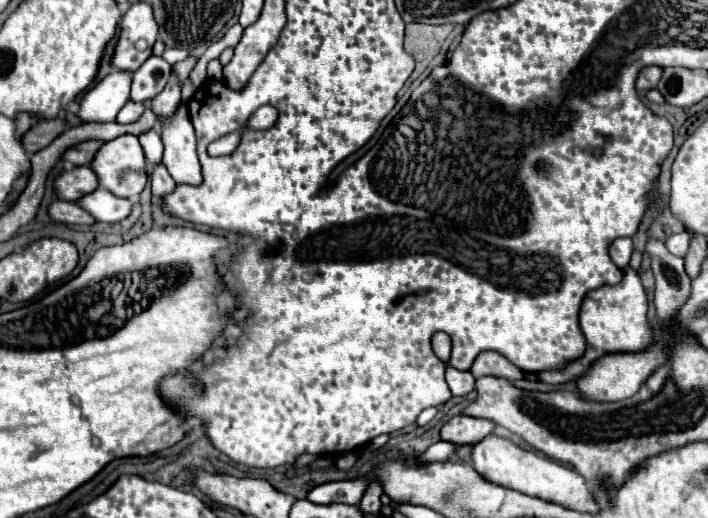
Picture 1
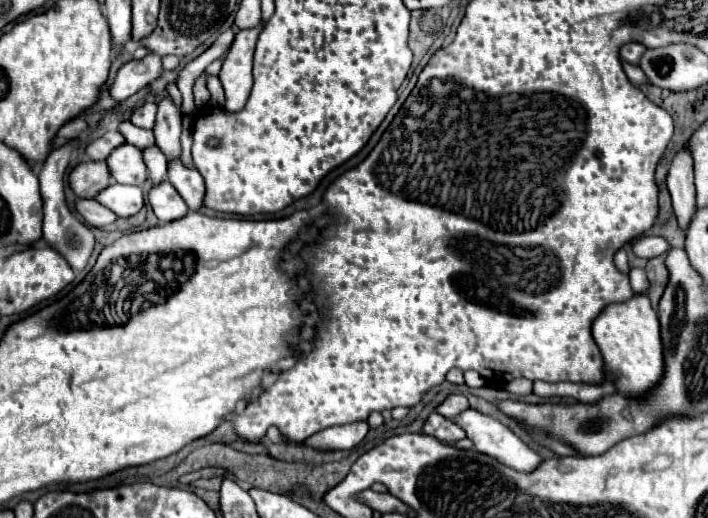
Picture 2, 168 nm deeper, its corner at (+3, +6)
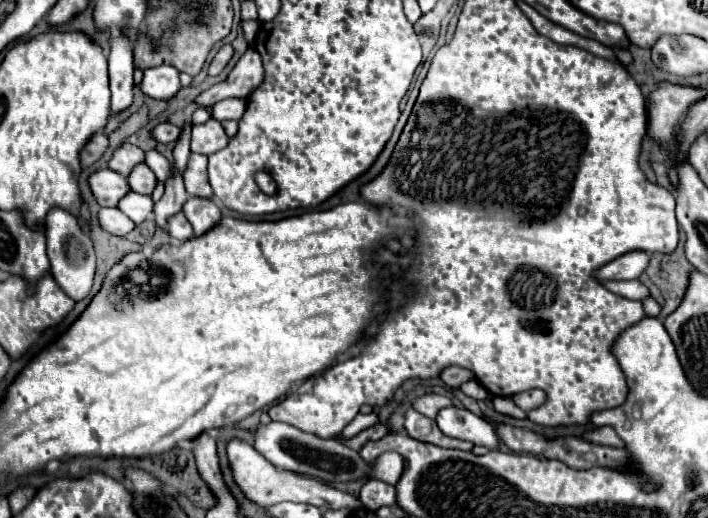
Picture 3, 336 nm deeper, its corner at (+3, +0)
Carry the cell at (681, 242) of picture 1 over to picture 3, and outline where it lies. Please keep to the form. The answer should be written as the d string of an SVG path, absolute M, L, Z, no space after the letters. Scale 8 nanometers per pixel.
M629 252L625 256L619 256L617 260L605 264L597 272L593 272L593 278L597 282L607 282L607 280L635 280L639 278L649 264L649 256L643 252Z

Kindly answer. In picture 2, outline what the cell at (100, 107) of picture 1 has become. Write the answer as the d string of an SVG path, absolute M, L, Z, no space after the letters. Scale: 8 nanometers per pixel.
M147 54L141 60L129 60L125 62L115 76L115 82L109 88L109 94L113 100L121 102L141 90L141 86L151 84L155 78L159 78L163 66L161 58L157 54Z

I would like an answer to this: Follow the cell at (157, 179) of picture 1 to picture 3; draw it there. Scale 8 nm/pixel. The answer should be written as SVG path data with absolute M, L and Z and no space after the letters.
M183 212L177 214L177 216L173 216L173 220L169 222L169 236L175 238L177 242L193 238L193 228L189 226L189 222L187 222L187 218L185 218Z

